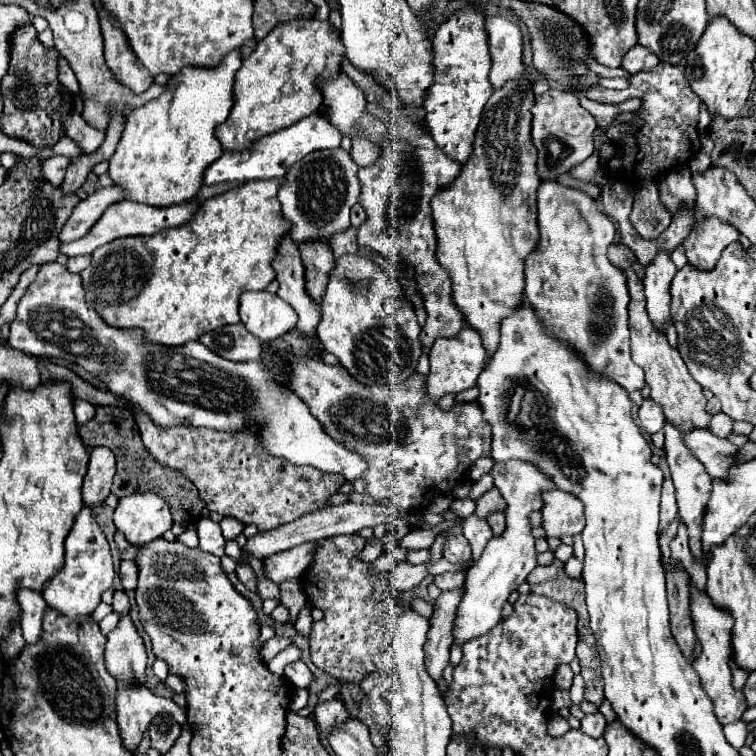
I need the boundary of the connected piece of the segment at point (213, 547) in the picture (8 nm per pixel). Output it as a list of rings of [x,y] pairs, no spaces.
[[[200,518],[198,520],[198,540],[200,540],[200,546],[198,546],[200,550],[214,554],[216,558],[224,556],[226,540],[222,536],[218,522],[212,522],[210,518]]]

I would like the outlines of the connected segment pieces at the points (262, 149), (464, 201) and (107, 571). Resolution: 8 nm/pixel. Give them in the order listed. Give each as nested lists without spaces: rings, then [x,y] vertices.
[[[314,112],[300,122],[282,128],[274,134],[268,134],[260,140],[256,140],[248,150],[244,152],[224,152],[204,174],[204,184],[216,184],[216,182],[232,182],[232,180],[270,180],[270,178],[282,178],[294,162],[304,158],[306,154],[314,150],[324,148],[338,148],[342,140],[342,134],[336,130],[336,126],[330,124],[328,118]]]
[[[530,80],[506,82],[488,98],[482,122],[476,132],[474,152],[462,166],[460,176],[432,198],[432,222],[436,226],[436,260],[448,270],[452,282],[452,302],[464,314],[466,324],[476,330],[486,346],[488,356],[500,344],[500,322],[510,316],[524,300],[524,262],[538,246],[536,224],[536,190],[540,176],[536,174],[536,146],[530,138],[534,92]]]
[[[84,506],[66,538],[64,566],[58,574],[54,574],[48,580],[48,586],[44,586],[42,596],[48,602],[48,606],[56,608],[64,616],[74,618],[74,616],[92,614],[94,608],[100,604],[102,592],[106,592],[112,586],[112,578],[114,578],[114,566],[112,566],[108,540],[98,528],[90,508]]]

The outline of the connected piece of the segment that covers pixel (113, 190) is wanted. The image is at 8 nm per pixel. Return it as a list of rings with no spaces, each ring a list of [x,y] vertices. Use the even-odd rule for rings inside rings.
[[[110,186],[110,188],[96,190],[88,198],[80,200],[78,206],[72,210],[72,216],[68,218],[64,230],[60,230],[60,242],[66,244],[82,238],[96,224],[96,218],[100,218],[110,204],[124,200],[124,194],[120,192],[122,192],[120,188]]]

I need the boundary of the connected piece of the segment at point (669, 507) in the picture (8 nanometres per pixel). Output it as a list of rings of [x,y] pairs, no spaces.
[[[664,478],[662,486],[662,502],[660,502],[660,528],[666,528],[678,514],[676,498],[674,498],[674,484],[670,478]]]

